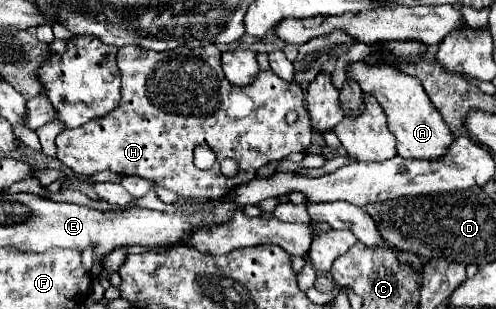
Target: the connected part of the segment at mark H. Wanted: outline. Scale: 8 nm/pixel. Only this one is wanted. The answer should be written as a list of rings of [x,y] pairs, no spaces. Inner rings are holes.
[[[139,46],[119,48],[117,66],[121,70],[121,104],[103,118],[95,118],[79,128],[63,130],[57,144],[57,158],[77,174],[93,176],[101,170],[113,170],[121,176],[139,176],[153,180],[155,184],[195,200],[215,200],[225,196],[231,188],[241,186],[255,178],[255,172],[269,164],[287,158],[293,152],[307,152],[311,146],[311,122],[307,118],[303,90],[299,84],[283,82],[273,70],[259,72],[255,82],[239,88],[227,82],[221,70],[221,52],[217,46],[205,48],[175,48],[169,52],[151,52]],[[287,112],[297,112],[297,122],[287,124]],[[197,144],[207,144],[217,160],[213,168],[199,170],[193,164],[193,150]],[[225,158],[235,158],[239,162],[237,178],[225,178],[219,170],[219,162]]]

